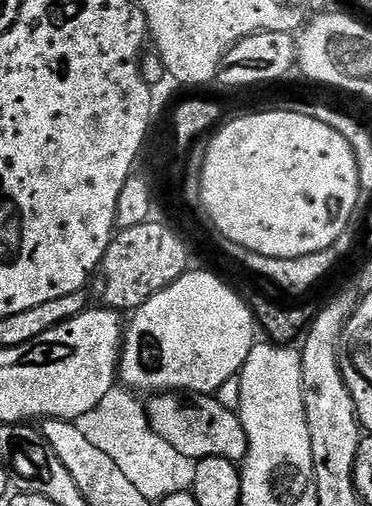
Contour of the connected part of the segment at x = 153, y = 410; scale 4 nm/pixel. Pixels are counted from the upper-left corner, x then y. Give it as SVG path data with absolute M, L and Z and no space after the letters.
M174 391L150 396L148 401L147 414L151 428L181 455L192 457L197 462L204 457L244 462L247 435L243 431L243 423L237 413L227 411L227 407L220 405L216 396L204 393L182 395Z

